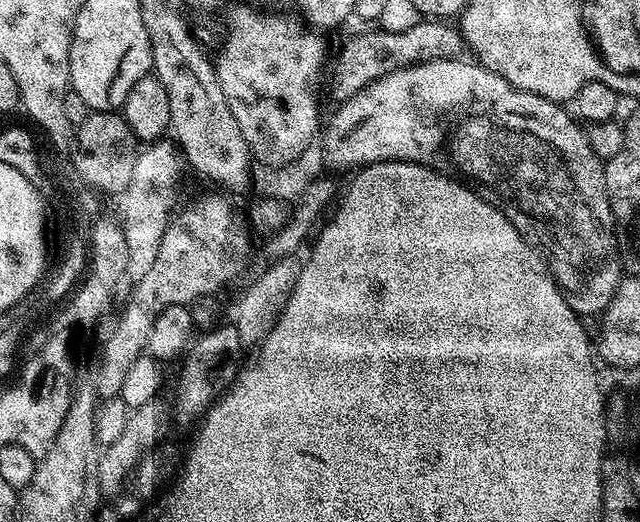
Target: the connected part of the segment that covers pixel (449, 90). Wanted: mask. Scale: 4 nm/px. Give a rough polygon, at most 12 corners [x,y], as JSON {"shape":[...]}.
{"shape":[[457,57],[325,123],[325,165],[457,176],[575,314],[624,271],[604,162],[565,105]]}

